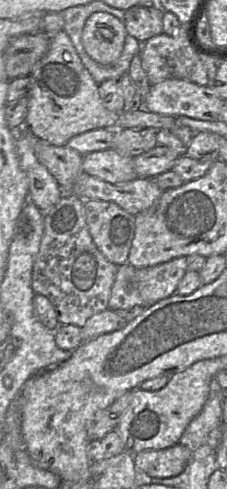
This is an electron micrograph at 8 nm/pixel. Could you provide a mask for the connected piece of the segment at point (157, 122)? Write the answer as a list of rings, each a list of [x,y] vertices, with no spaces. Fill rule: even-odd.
[[[64,30],[59,31],[51,40],[47,53],[33,66],[30,74],[30,89],[27,92],[28,105],[24,126],[29,133],[55,146],[64,146],[74,136],[98,128],[170,128],[176,123],[177,116],[166,116],[139,108],[130,112],[112,112],[106,109],[100,99],[98,87],[83,65],[76,49]]]

